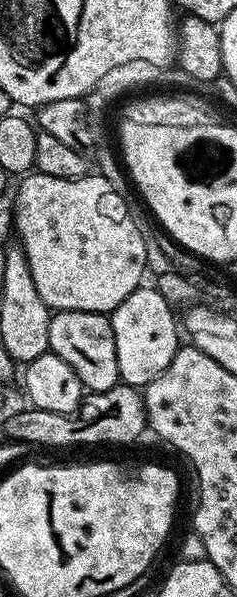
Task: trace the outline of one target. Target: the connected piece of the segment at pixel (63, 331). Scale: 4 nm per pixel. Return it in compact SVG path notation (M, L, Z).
M85 310L55 312L49 322L49 349L65 358L69 366L73 366L73 374L81 378L88 393L104 392L120 383L117 370L117 342L113 342L110 315Z

